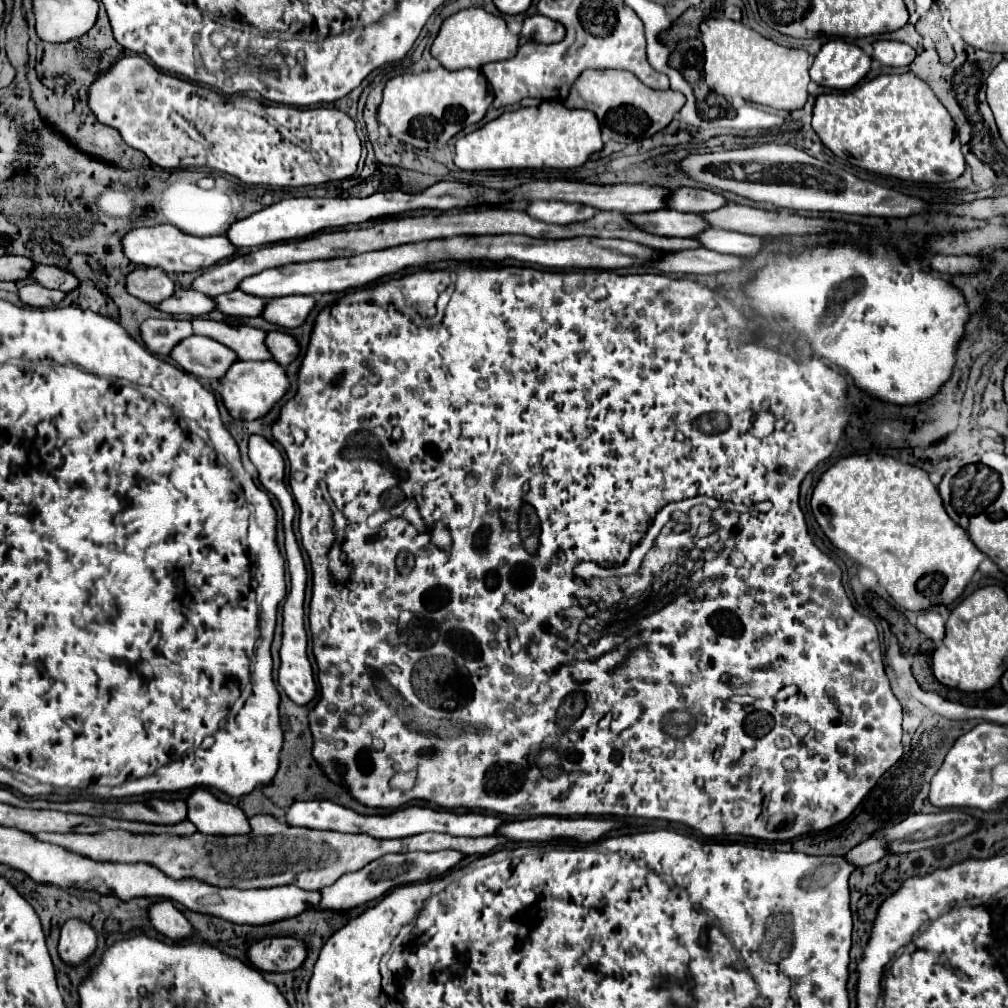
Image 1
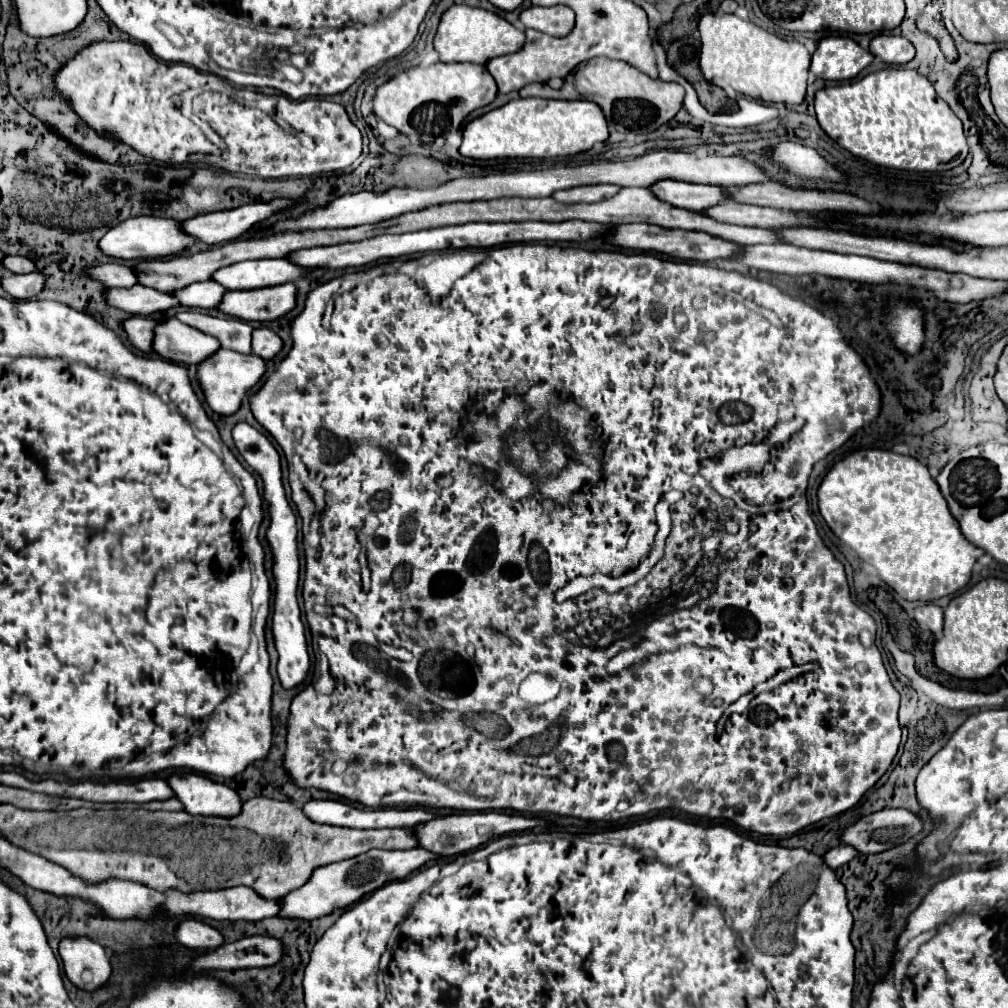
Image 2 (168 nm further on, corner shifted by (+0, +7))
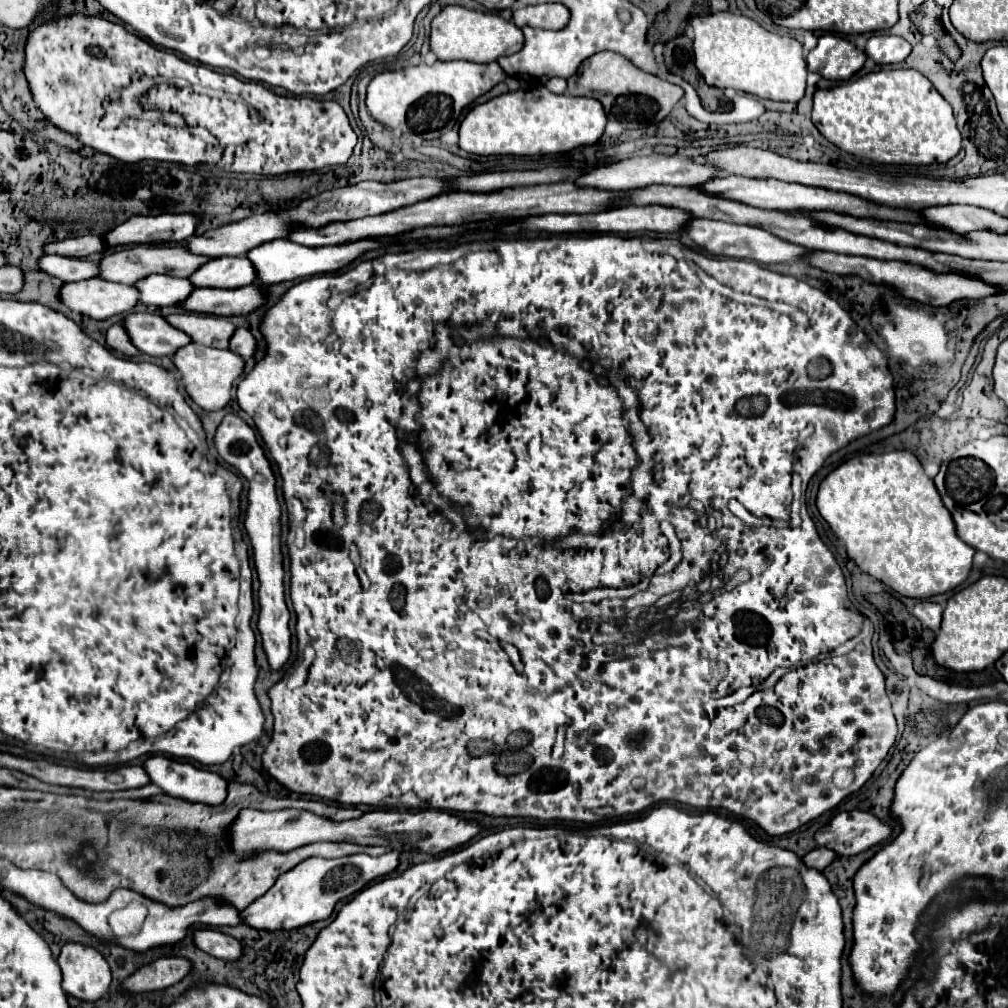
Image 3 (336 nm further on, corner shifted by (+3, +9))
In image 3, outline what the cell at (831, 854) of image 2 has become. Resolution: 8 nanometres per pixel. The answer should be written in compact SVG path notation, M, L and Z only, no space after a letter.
M813 848L809 854L803 856L805 866L815 868L815 870L819 870L819 872L821 872L823 868L827 868L833 860L835 860L835 854L831 854L831 850L825 850L825 848Z

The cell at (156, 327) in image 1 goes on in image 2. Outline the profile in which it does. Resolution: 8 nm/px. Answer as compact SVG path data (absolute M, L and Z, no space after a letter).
M130 316L124 322L124 330L128 332L130 342L144 350L150 352L152 350L152 340L154 340L154 326L158 326L160 322L164 322L162 318L152 318L152 316Z

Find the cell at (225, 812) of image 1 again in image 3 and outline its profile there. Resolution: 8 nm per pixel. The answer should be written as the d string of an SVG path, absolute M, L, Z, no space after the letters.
M149 756L143 762L143 768L145 768L149 780L153 784L157 784L165 794L171 794L171 796L177 796L177 798L185 798L185 800L191 800L191 802L211 804L211 806L217 806L217 804L221 804L225 800L227 780L221 778L219 774L215 774L215 772L197 768L191 762L179 762L179 760L167 758L167 756Z

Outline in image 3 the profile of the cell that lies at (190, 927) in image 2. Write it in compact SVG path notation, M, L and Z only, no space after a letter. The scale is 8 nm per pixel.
M197 930L195 944L203 952L221 958L221 960L239 960L243 956L243 946L233 938L219 930Z

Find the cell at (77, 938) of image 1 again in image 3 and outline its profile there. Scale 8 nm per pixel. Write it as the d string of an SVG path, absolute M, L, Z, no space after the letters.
M65 944L57 964L63 972L63 990L69 996L85 1002L95 1002L109 992L111 970L95 948Z

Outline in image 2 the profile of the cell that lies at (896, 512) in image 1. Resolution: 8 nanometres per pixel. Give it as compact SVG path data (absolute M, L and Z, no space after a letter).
M862 448L848 454L824 476L818 488L818 508L828 528L864 562L872 564L880 578L904 600L932 602L962 590L970 580L974 562L984 554L964 538L928 468L912 456L900 456L880 448Z

